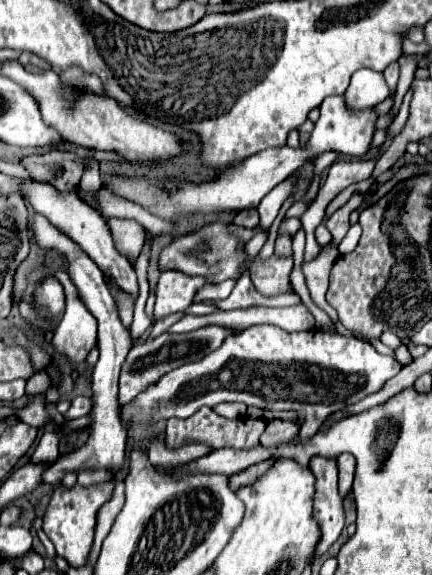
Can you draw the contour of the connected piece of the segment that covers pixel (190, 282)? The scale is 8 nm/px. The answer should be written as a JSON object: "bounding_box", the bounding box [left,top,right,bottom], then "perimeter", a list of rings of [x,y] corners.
{"bounding_box":[155,270,207,320],"perimeter":[[[165,270],[159,278],[155,290],[155,320],[163,320],[165,316],[187,310],[199,288],[207,284],[205,276],[187,276],[179,270]]]}

